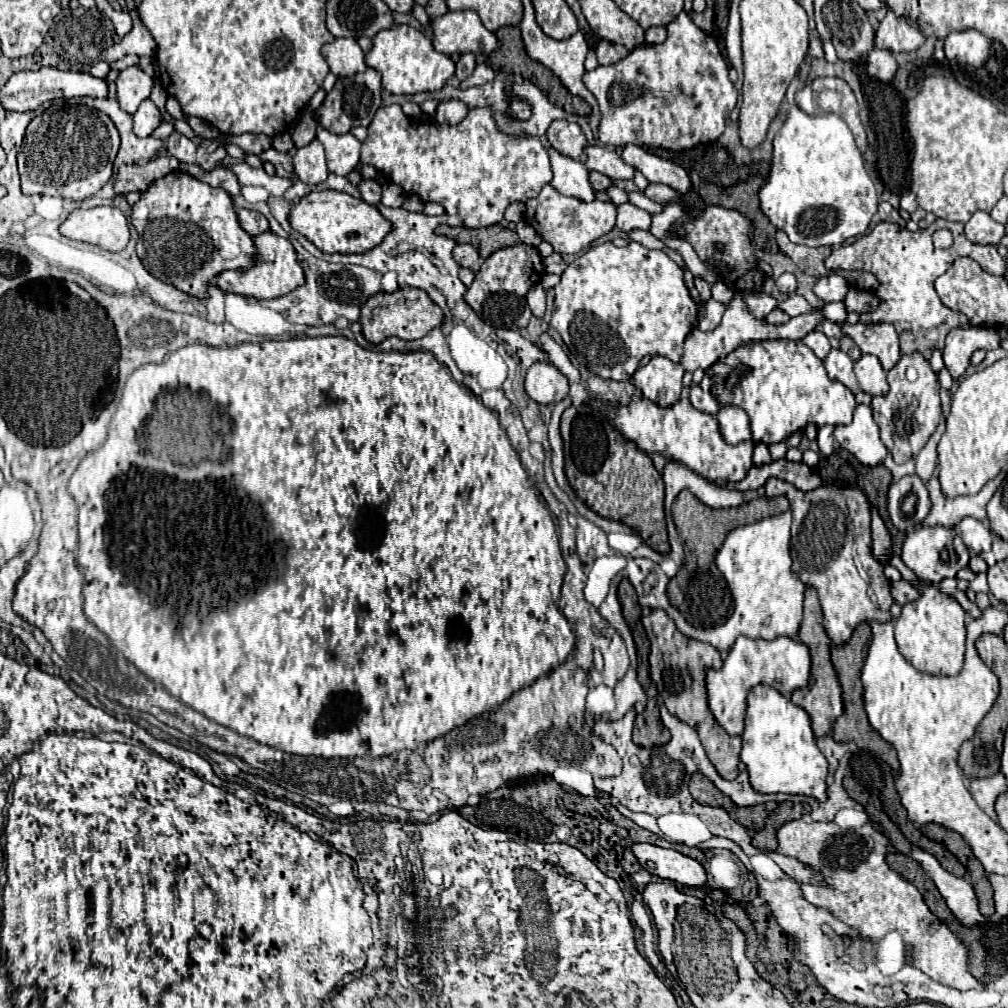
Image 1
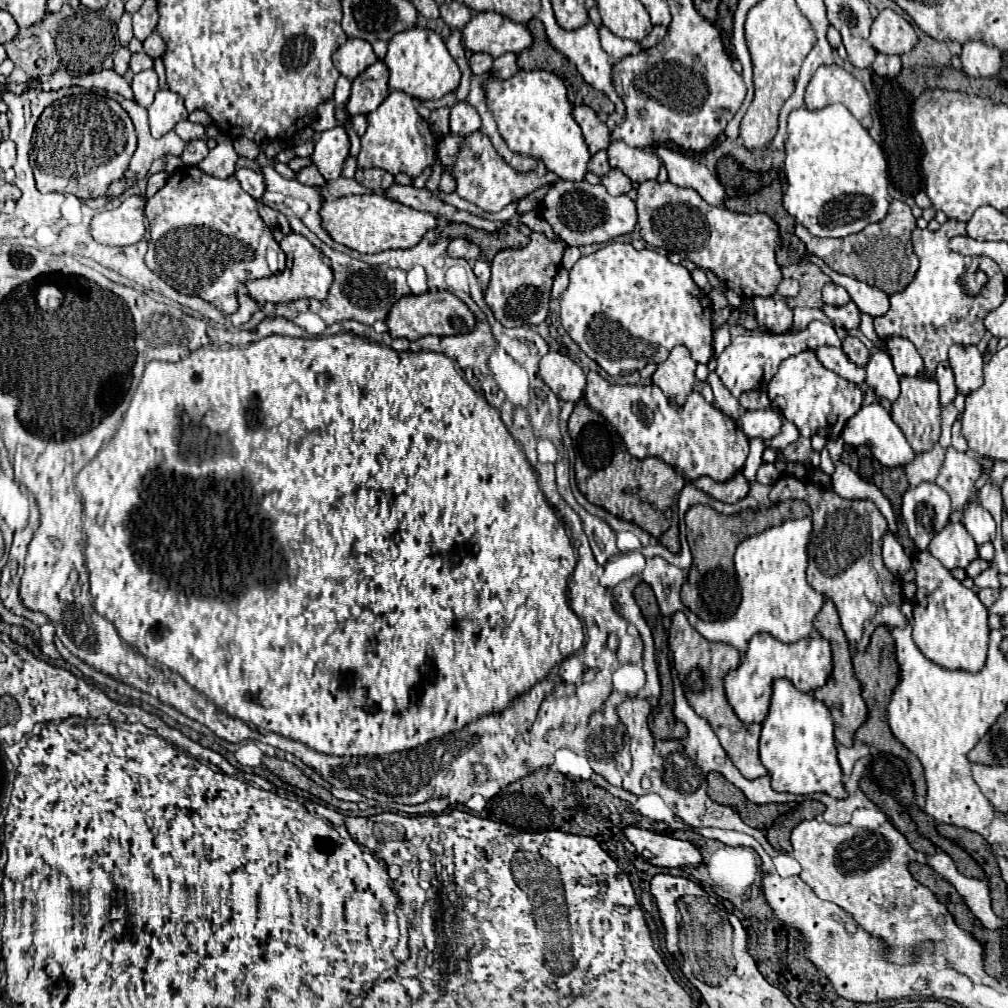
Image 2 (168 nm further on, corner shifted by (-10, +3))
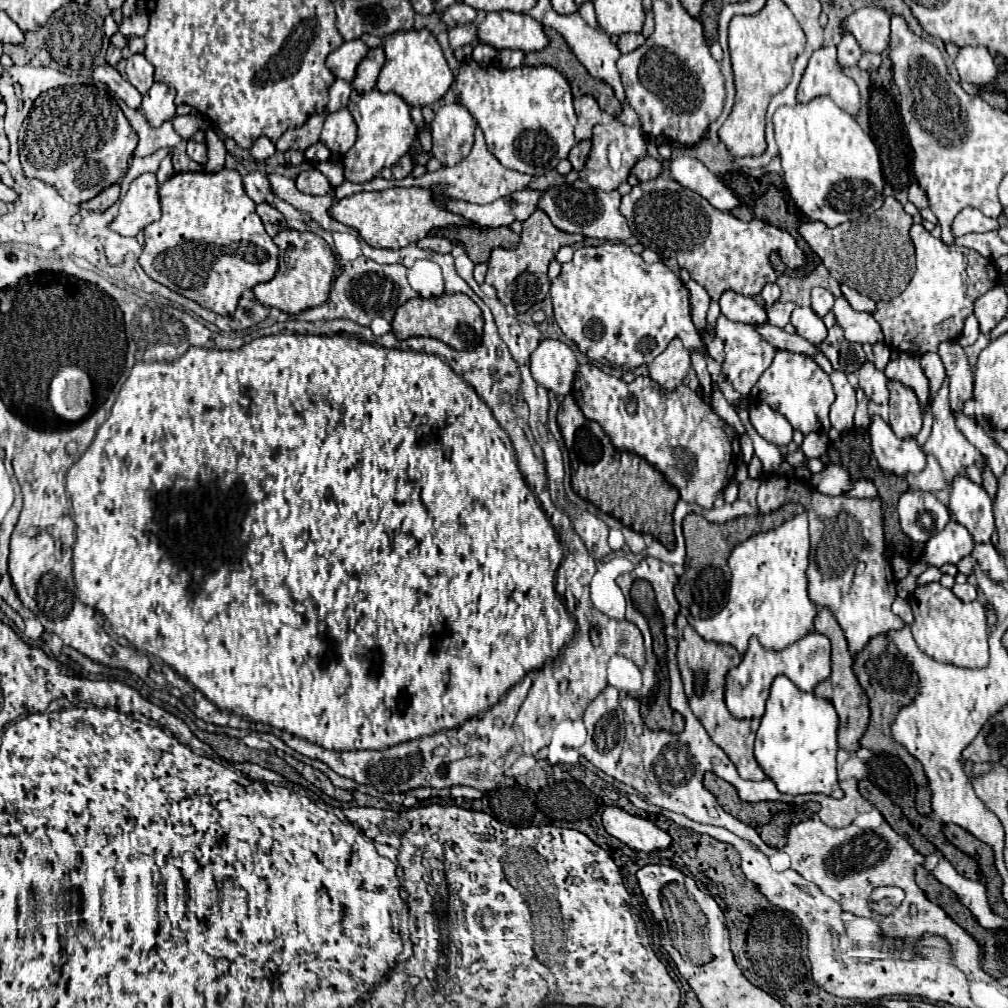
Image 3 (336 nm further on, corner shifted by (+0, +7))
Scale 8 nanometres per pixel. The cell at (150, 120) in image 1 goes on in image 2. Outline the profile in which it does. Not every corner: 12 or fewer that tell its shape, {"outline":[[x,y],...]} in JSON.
{"outline":[[161,89],[149,107],[153,137],[187,119],[183,97]]}

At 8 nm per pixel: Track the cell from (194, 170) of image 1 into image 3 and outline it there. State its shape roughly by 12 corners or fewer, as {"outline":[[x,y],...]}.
{"outline":[[259,171],[243,177],[243,187],[255,203],[271,193],[267,177]]}

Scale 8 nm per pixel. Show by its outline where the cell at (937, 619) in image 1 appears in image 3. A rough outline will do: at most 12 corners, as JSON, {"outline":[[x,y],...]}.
{"outline":[[941,583],[909,595],[917,647],[981,669],[989,627],[979,601]]}

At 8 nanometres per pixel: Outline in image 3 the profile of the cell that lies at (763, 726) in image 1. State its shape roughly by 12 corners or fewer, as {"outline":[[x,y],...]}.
{"outline":[[779,675],[755,759],[781,793],[839,799],[837,713]]}

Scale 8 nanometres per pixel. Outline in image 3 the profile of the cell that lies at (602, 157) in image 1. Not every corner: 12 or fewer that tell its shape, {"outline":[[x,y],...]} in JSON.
{"outline":[[643,157],[631,167],[639,181],[655,179],[661,163]]}

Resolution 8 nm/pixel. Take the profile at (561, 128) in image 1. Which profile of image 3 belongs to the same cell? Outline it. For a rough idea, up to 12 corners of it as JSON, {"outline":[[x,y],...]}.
{"outline":[[589,95],[573,101],[577,113],[575,139],[591,139],[601,109]]}

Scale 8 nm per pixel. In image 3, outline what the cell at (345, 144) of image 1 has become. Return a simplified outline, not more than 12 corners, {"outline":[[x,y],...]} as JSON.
{"outline":[[333,161],[309,162],[337,187],[343,183],[343,167]]}

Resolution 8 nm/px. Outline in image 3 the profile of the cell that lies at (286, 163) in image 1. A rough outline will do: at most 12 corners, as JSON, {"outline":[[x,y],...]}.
{"outline":[[317,169],[301,171],[297,189],[311,195],[329,193],[331,185]]}

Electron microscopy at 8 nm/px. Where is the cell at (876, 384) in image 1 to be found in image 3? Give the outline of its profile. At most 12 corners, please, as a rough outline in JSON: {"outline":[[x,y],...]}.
{"outline":[[873,361],[859,369],[867,399],[885,405],[889,379]]}

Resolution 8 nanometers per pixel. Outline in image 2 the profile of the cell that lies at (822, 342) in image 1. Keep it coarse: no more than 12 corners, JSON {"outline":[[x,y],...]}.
{"outline":[[731,309],[731,345],[715,373],[739,399],[779,363],[817,345],[841,347],[831,323],[799,333],[747,333]]}

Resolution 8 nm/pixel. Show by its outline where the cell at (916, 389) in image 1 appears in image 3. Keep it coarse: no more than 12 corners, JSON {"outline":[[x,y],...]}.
{"outline":[[889,381],[889,425],[899,439],[921,431],[915,391]]}

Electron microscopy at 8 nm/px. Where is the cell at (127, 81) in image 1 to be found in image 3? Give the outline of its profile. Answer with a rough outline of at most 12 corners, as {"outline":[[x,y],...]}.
{"outline":[[143,55],[127,59],[129,83],[143,95],[153,85],[153,65]]}

